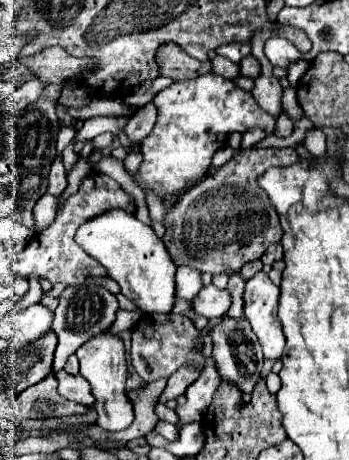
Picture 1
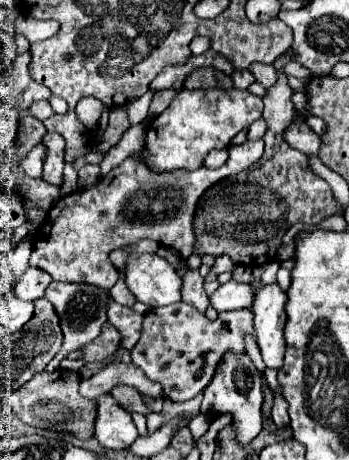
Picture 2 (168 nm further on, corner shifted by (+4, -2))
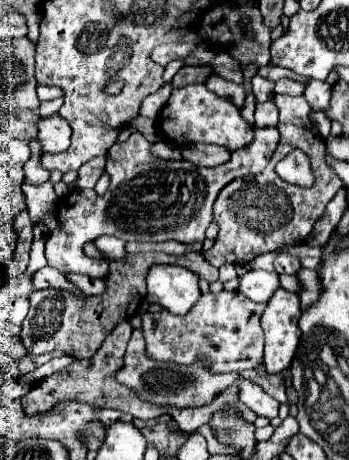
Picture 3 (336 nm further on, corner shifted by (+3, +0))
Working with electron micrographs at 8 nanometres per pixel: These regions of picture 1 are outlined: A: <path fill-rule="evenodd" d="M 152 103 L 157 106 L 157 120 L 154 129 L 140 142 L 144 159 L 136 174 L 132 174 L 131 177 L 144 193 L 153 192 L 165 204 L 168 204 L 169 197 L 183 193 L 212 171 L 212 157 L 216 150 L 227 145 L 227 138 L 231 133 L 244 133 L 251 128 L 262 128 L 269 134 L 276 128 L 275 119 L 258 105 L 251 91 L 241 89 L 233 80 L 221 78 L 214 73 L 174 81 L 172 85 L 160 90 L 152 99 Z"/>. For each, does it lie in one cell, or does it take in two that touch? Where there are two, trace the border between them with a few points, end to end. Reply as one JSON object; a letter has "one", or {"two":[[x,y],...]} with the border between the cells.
{"A":"one"}

